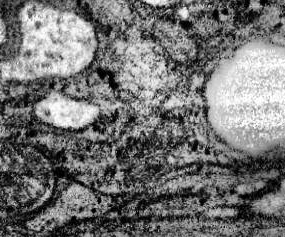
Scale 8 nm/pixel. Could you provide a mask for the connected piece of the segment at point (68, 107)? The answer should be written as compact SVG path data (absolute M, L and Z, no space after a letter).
M50 92L34 104L32 116L58 130L84 130L100 118L100 110L94 102L74 100L62 92Z

